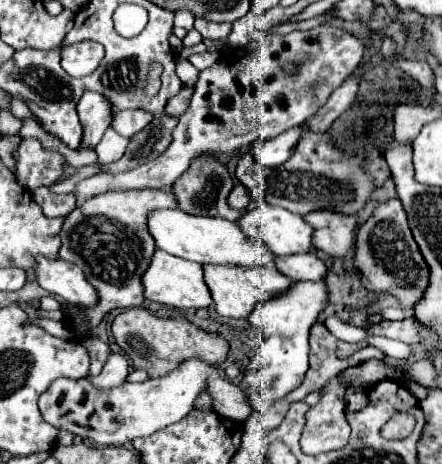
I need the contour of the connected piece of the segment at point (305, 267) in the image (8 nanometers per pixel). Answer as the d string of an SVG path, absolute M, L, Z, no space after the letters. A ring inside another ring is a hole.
M314 253L276 257L276 267L292 281L322 281L328 275L326 263Z

